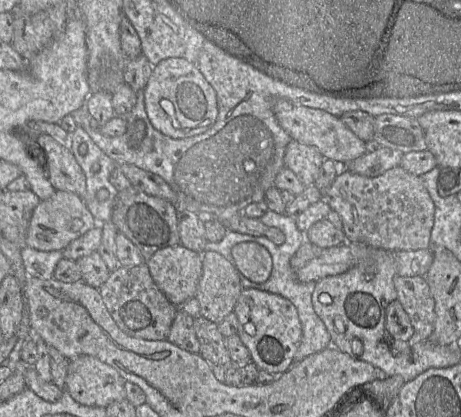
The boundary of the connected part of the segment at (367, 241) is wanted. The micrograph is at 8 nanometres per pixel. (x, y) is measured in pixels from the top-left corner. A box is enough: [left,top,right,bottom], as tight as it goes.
[322,166,435,252]

